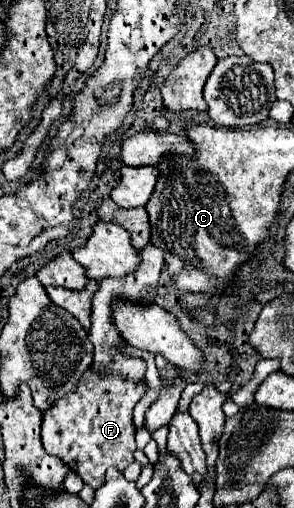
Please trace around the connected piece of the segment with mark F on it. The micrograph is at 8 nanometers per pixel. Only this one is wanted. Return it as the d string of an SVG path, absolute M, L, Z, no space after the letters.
M103 368L89 370L79 378L75 392L65 394L43 412L41 422L41 442L47 454L57 456L67 464L69 470L77 472L85 484L99 488L105 482L105 470L115 466L125 470L133 462L133 452L137 449L133 426L133 408L141 396L149 390L147 382L125 380L119 374L107 374Z

